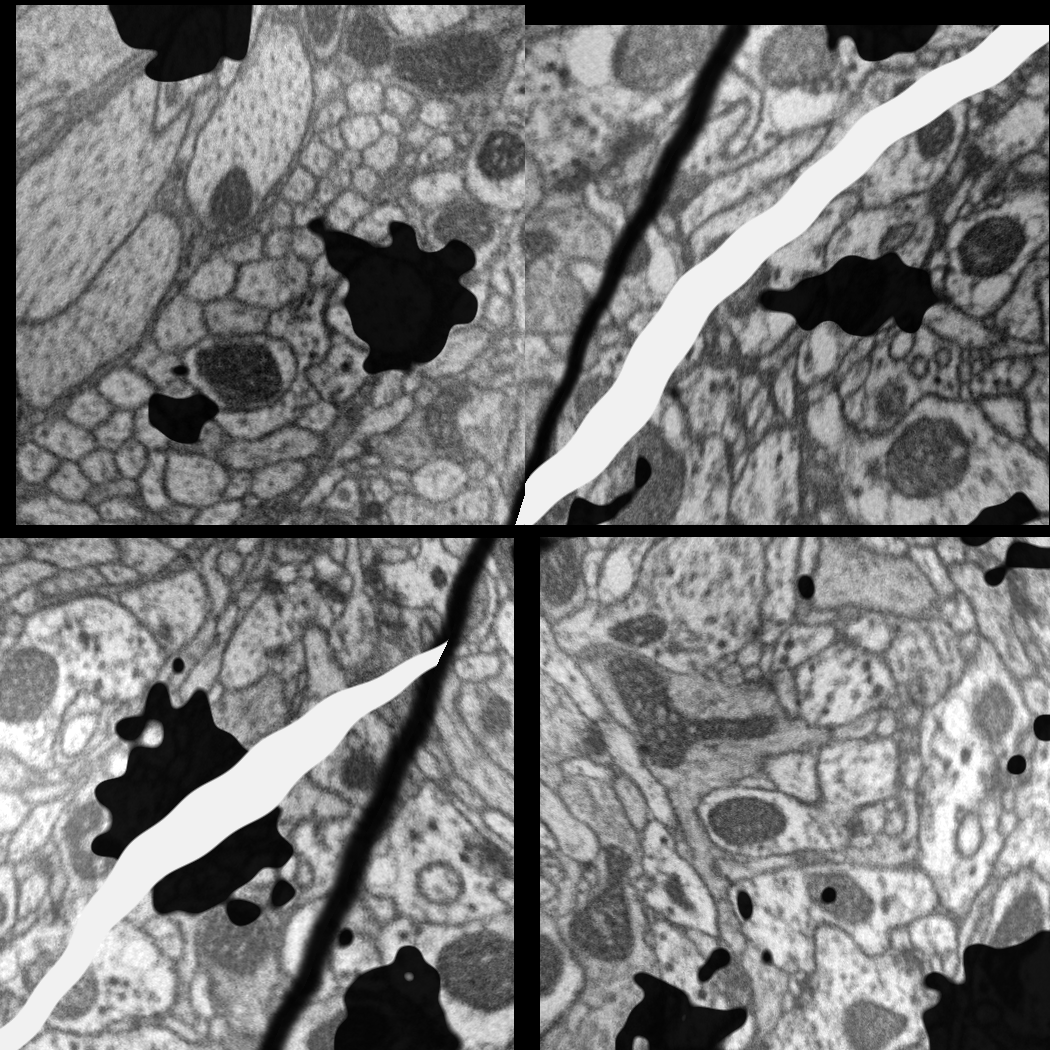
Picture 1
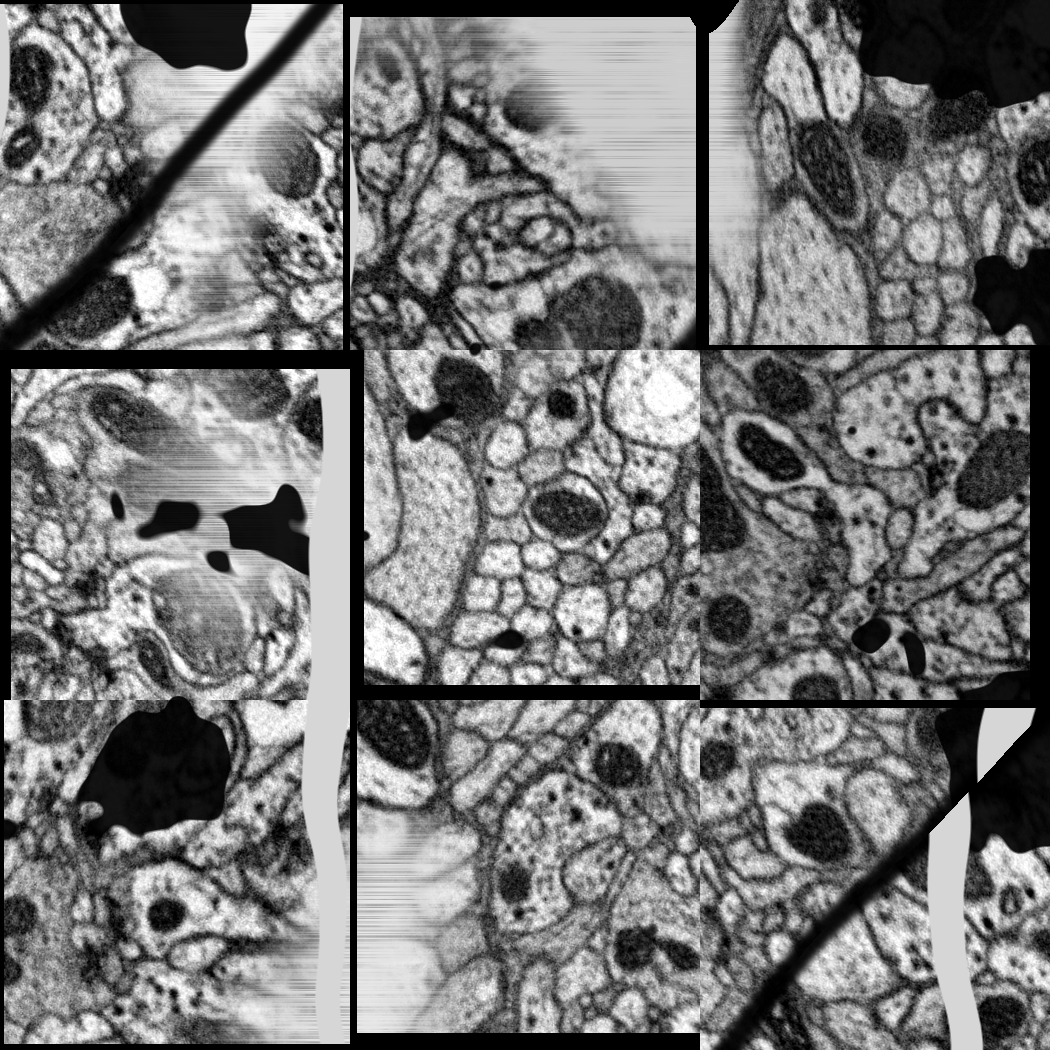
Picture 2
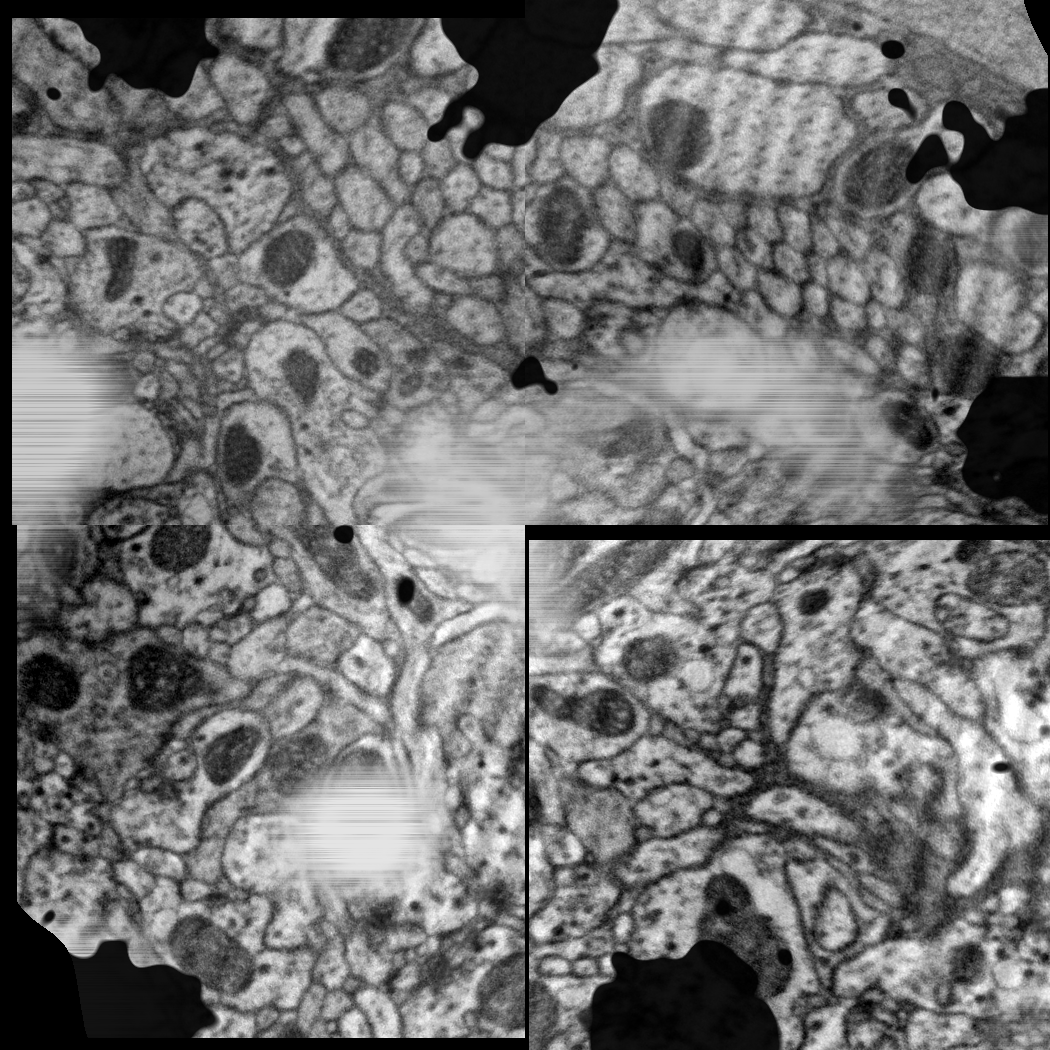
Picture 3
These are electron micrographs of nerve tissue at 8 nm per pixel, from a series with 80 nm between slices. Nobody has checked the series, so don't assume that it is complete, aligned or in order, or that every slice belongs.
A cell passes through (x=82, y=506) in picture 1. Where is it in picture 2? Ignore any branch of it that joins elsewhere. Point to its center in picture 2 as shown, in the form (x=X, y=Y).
(x=495, y=715)

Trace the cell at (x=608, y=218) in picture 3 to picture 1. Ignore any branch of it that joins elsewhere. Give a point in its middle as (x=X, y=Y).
(x=225, y=316)

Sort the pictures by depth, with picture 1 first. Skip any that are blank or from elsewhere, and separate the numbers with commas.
1, 2, 3

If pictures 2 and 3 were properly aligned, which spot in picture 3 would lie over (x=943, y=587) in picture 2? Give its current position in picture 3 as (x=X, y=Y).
(x=88, y=896)

